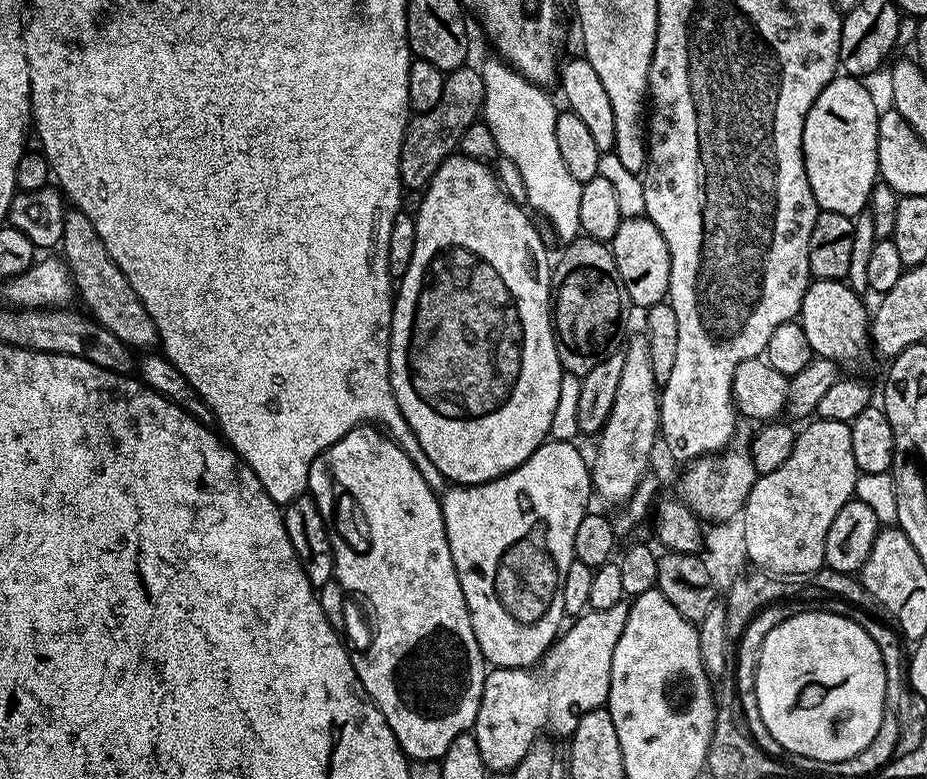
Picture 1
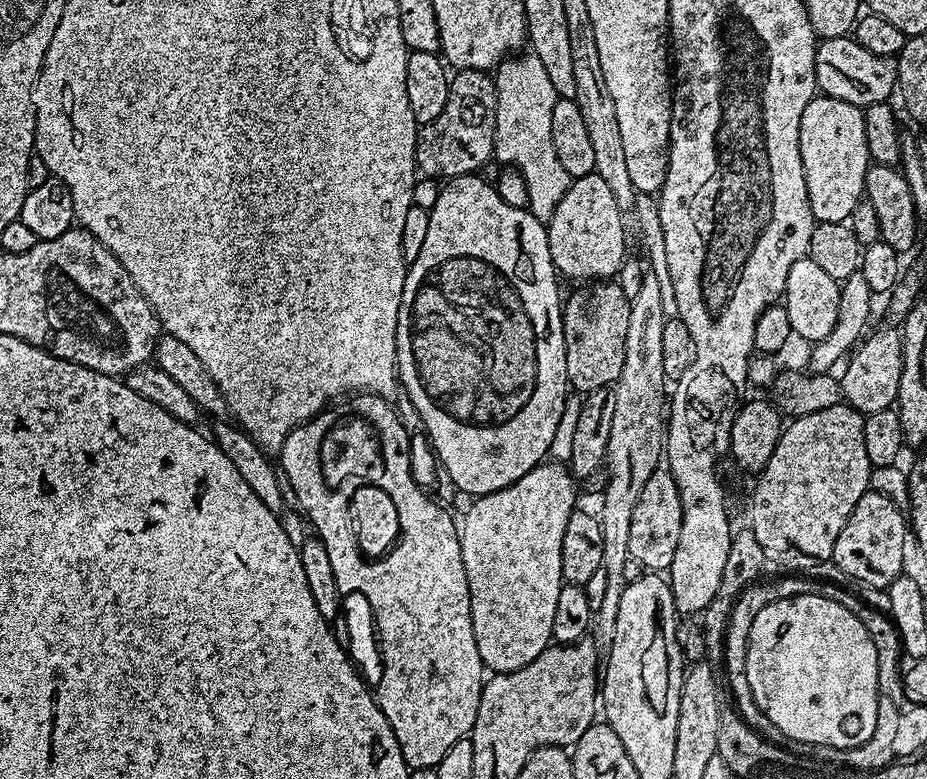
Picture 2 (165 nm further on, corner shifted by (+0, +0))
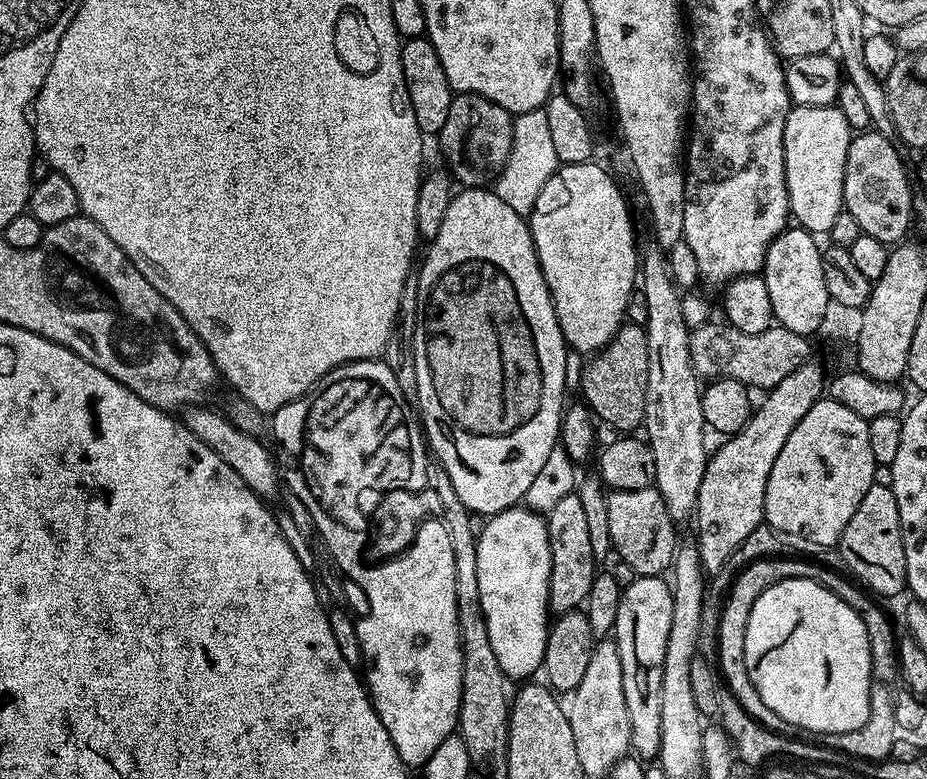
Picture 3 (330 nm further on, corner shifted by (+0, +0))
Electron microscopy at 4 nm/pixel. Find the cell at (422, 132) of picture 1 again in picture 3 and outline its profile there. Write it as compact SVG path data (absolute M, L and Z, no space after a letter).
M465 92L453 95L450 115L446 117L446 126L442 126L438 140L448 163L447 171L459 183L461 180L464 188L482 188L500 176L510 158L513 119L513 113L486 98Z

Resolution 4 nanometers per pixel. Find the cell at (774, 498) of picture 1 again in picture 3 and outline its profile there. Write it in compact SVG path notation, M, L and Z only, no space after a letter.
M821 398L812 407L810 414L798 422L794 434L786 438L786 446L782 446L774 461L774 470L770 470L764 499L766 523L789 541L797 540L808 548L835 549L842 538L842 530L846 530L846 522L854 518L854 510L858 510L866 490L870 490L876 465L874 453L870 451L868 421L854 414L850 406L842 406L842 402Z

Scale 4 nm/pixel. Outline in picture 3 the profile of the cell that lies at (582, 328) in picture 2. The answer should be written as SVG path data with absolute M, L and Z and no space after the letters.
M625 322L614 334L614 338L599 352L591 357L592 360L584 368L580 376L580 388L584 391L583 403L587 404L593 417L597 421L605 420L612 428L617 428L617 433L632 434L644 423L644 403L646 402L646 382L648 381L648 367L650 354L646 346L646 334L638 323Z

